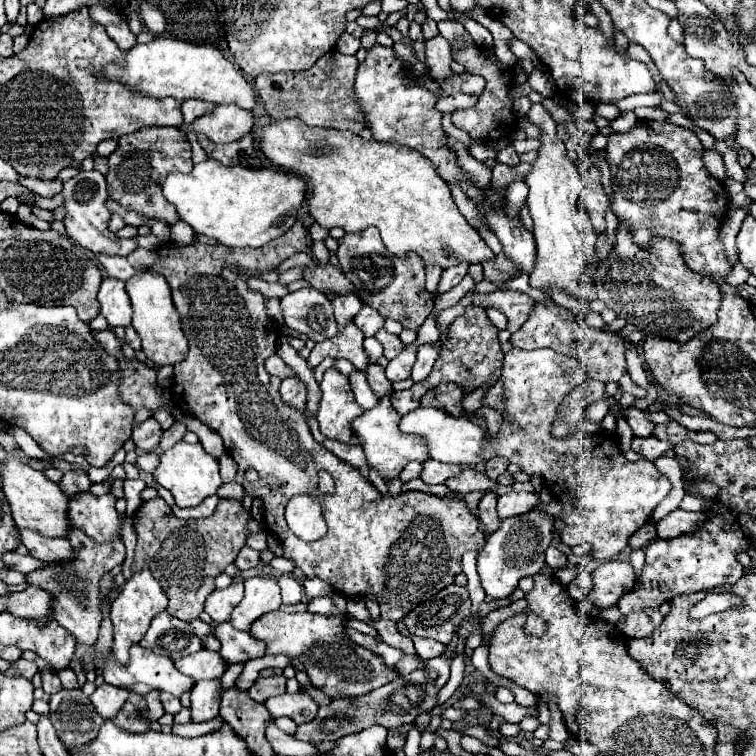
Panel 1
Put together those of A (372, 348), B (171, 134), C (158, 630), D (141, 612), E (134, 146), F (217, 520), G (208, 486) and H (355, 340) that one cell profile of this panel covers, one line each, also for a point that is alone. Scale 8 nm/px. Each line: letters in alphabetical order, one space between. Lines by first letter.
A
B E
C
D
F
G
H

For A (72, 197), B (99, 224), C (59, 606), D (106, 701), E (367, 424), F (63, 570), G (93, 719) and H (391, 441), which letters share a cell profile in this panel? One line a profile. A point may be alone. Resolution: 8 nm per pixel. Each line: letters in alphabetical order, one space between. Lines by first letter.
A B
C F
D
E H
G

